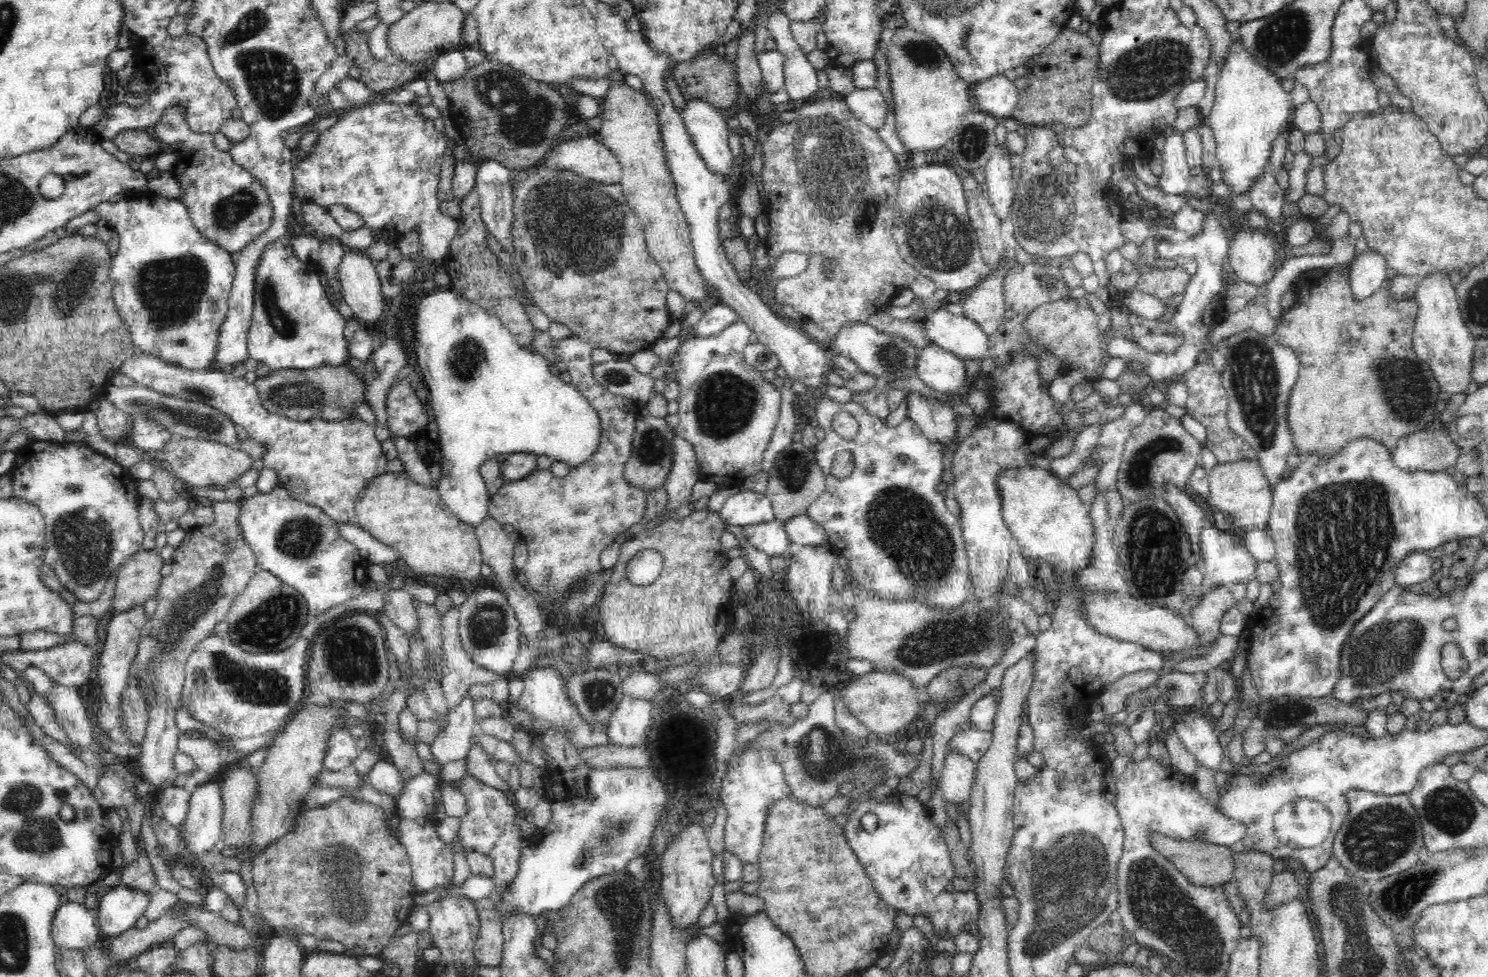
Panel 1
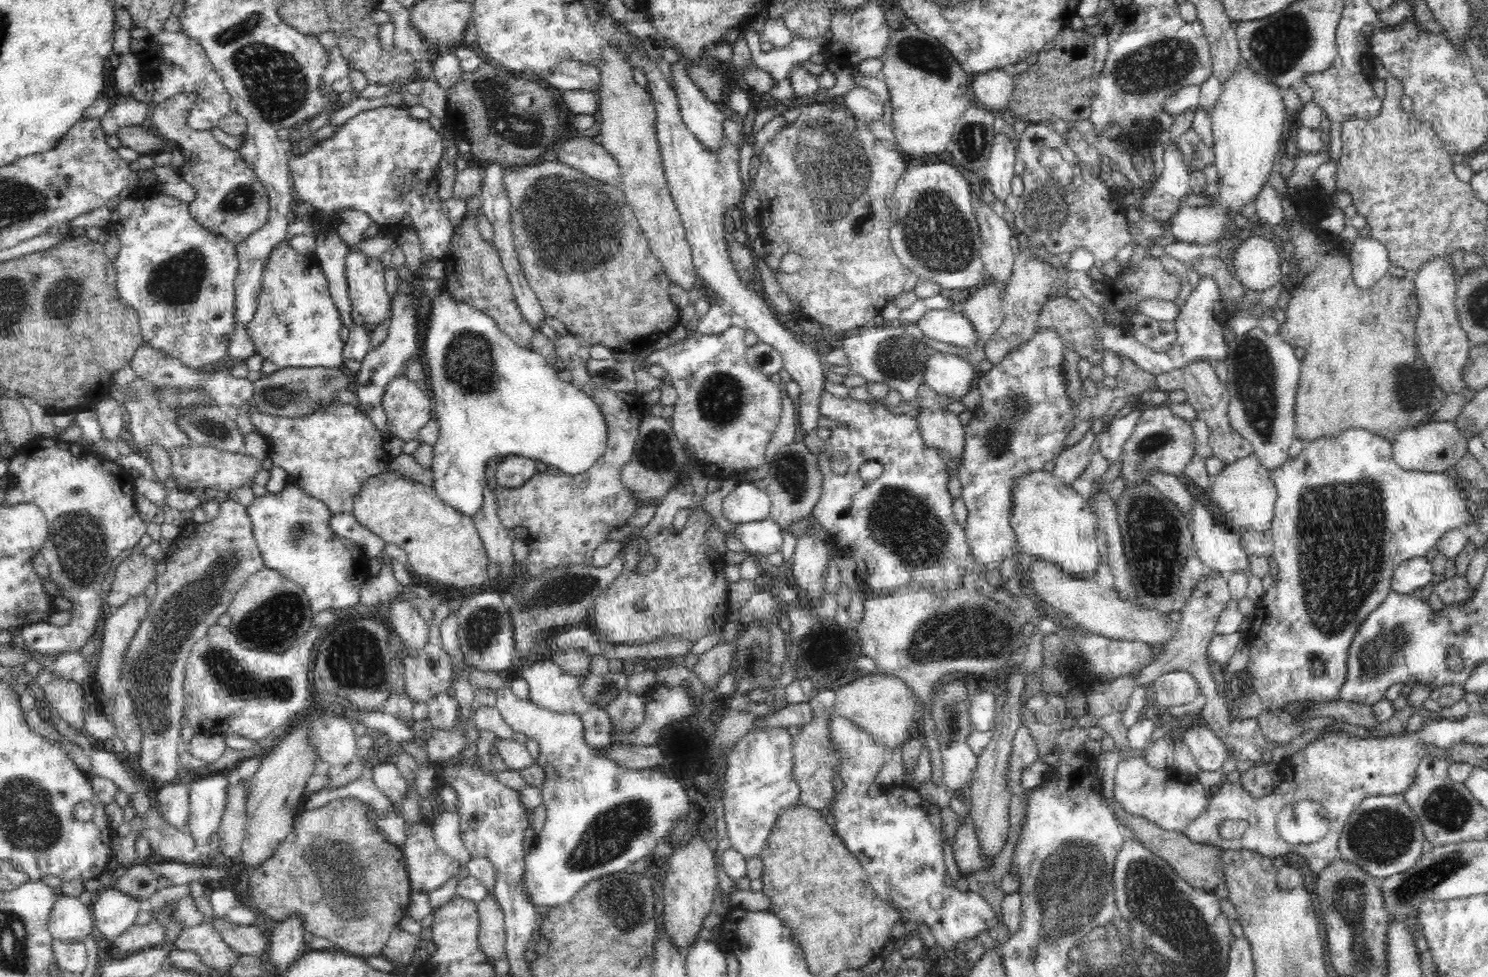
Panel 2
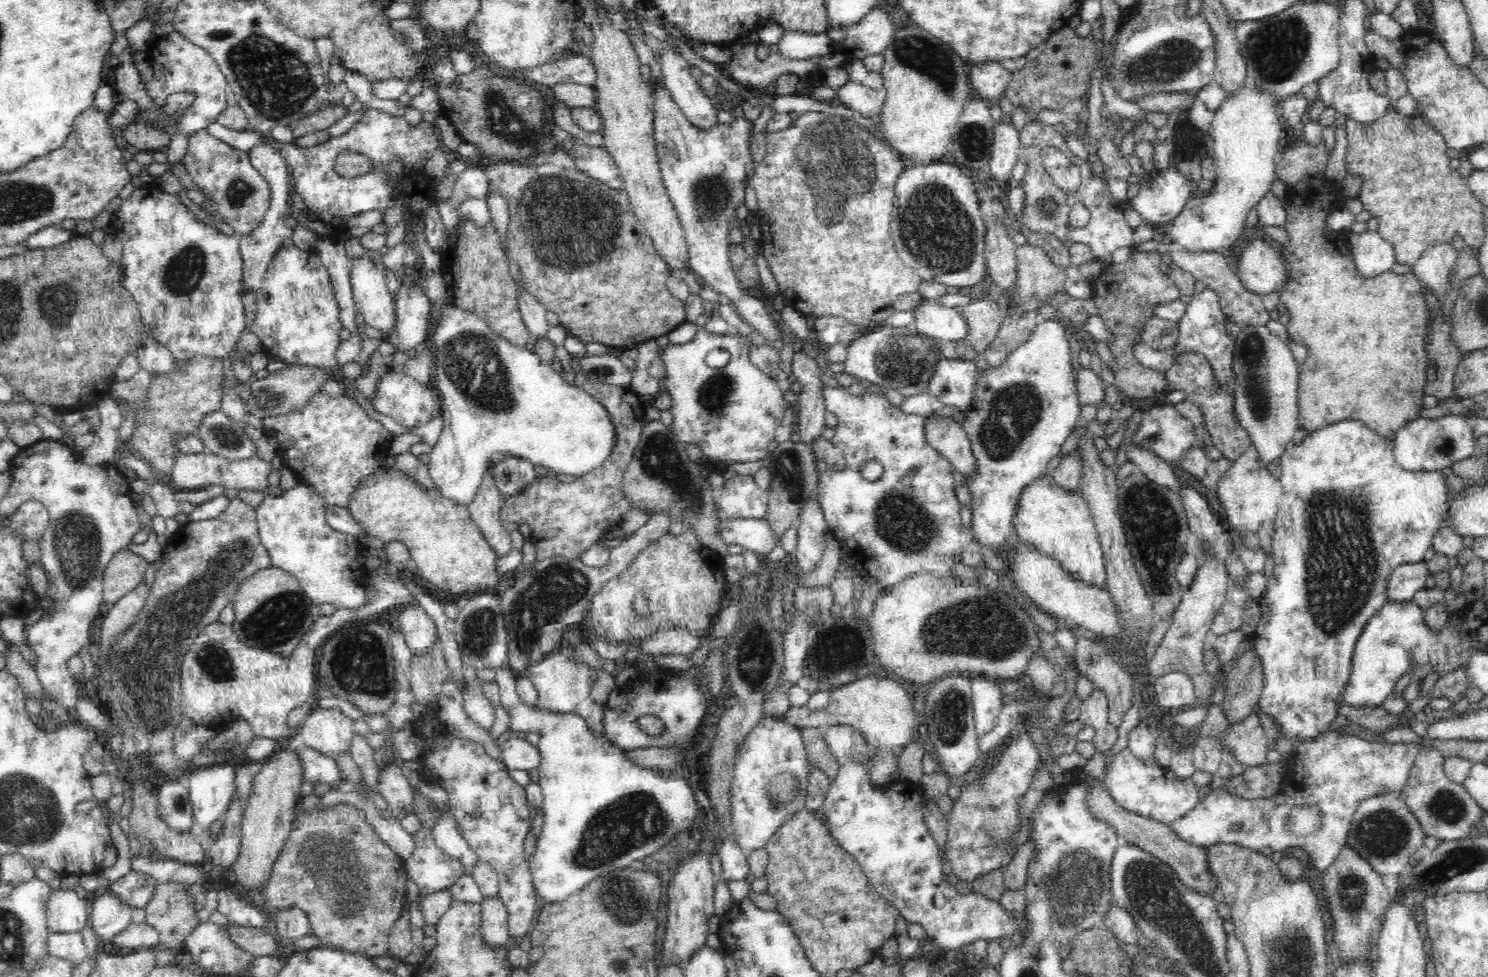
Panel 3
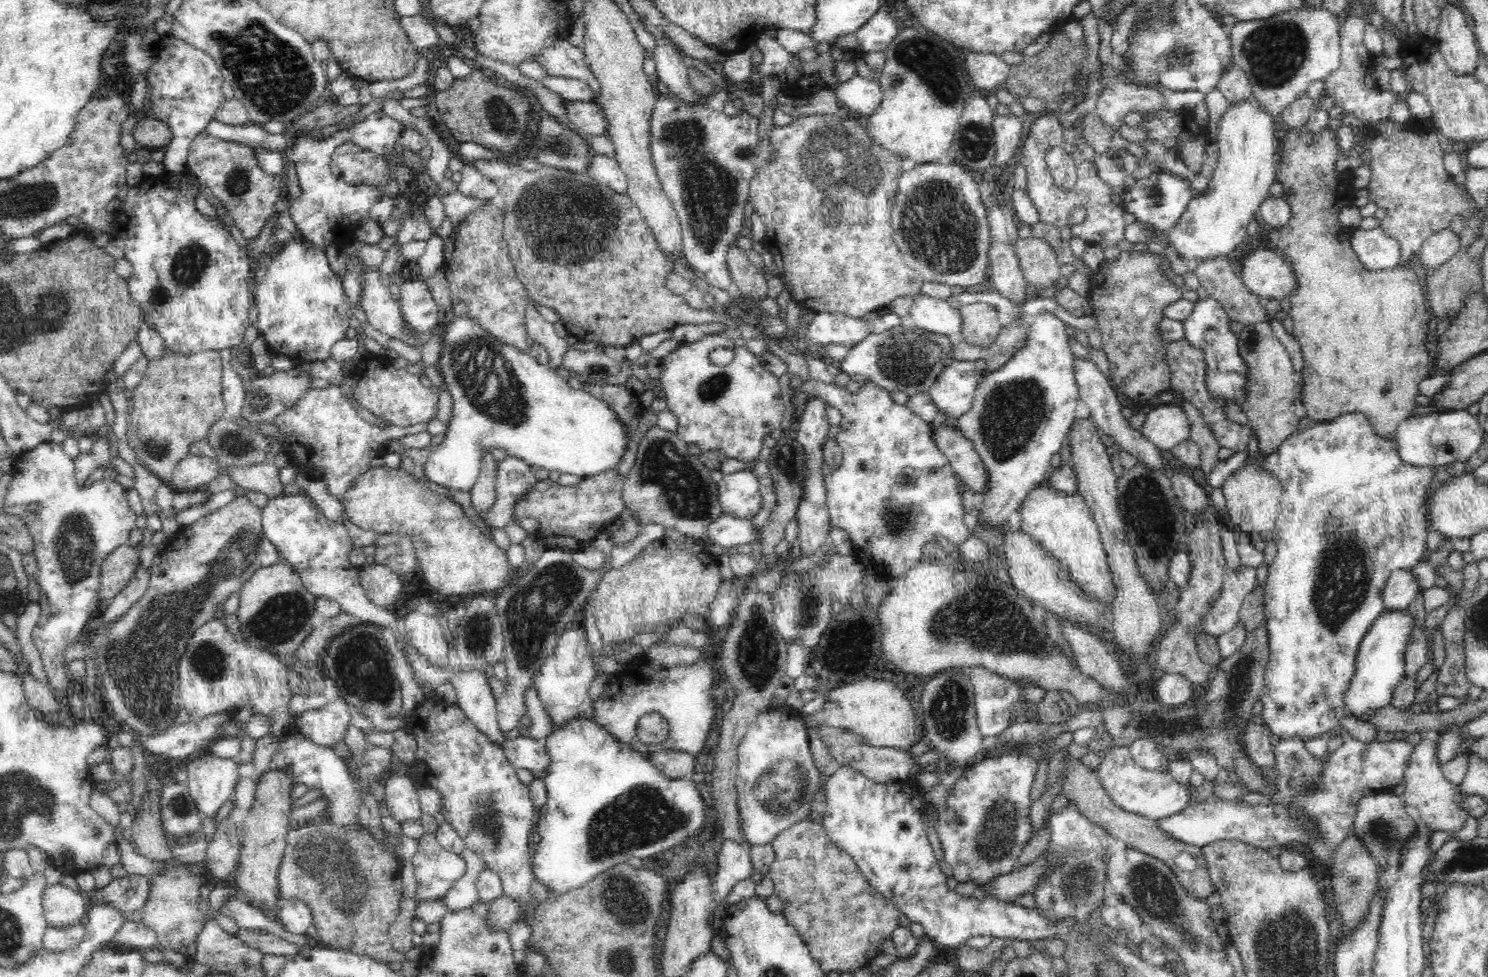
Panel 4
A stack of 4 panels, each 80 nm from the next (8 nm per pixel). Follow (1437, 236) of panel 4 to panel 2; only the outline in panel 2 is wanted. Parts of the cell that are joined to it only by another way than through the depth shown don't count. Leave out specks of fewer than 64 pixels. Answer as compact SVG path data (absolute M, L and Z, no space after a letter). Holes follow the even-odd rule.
M1436 256L1422 264L1416 273L1415 287L1420 304L1415 332L1418 352L1422 355L1425 366L1432 372L1433 385L1440 387L1446 395L1460 393L1467 389L1463 383L1462 370L1471 348L1456 311L1457 281L1454 281L1451 256Z

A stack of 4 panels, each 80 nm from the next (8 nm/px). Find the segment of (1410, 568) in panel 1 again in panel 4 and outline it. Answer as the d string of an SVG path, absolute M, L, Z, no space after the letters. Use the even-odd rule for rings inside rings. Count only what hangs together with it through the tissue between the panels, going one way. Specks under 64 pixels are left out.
M1412 569L1394 571L1382 592L1384 608L1390 611L1401 611L1412 607L1416 594L1421 591Z

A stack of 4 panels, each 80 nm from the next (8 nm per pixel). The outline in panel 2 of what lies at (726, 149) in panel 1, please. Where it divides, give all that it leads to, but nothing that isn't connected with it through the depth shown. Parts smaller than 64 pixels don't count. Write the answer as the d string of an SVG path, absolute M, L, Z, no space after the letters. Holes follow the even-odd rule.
M680 58L671 63L671 73L675 82L674 92L680 105L681 117L704 148L722 148L725 116L721 105L709 101L694 81L690 80L688 66L691 62Z

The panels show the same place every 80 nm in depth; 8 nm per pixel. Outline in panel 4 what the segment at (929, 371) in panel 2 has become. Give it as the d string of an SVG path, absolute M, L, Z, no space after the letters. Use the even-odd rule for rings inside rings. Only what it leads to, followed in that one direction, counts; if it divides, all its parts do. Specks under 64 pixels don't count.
M952 359L946 363L945 370L928 392L938 413L957 420L969 412L982 375L974 361Z

